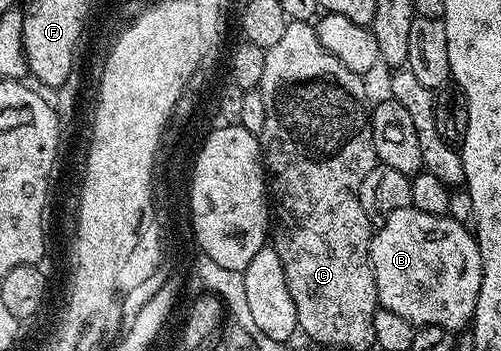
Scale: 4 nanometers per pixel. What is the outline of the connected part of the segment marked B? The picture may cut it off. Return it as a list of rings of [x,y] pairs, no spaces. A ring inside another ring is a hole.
[[[412,205],[398,208],[373,233],[370,257],[376,301],[383,309],[402,316],[402,320],[417,328],[437,326],[453,332],[463,331],[475,319],[478,292],[482,288],[482,256],[475,233],[458,220],[447,214],[430,216],[430,212],[418,212]]]

